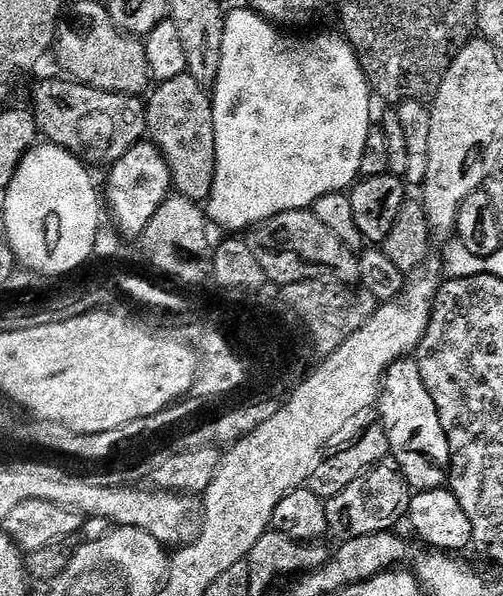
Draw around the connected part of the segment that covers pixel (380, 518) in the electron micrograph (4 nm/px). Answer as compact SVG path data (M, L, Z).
M394 462L376 464L374 468L361 474L357 482L349 482L349 486L341 490L341 494L326 501L327 527L330 535L339 536L338 539L344 541L398 529L398 524L404 523L412 495L412 486L404 478L398 464Z

